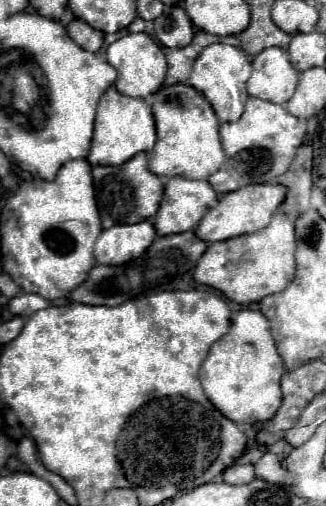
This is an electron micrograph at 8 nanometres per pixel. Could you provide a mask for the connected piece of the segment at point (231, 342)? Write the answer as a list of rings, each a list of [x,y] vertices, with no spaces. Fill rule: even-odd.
[[[243,308],[235,312],[229,334],[211,346],[211,354],[203,364],[201,384],[215,408],[233,422],[265,422],[281,404],[279,382],[285,370],[287,366],[271,338],[267,318],[257,310]]]

